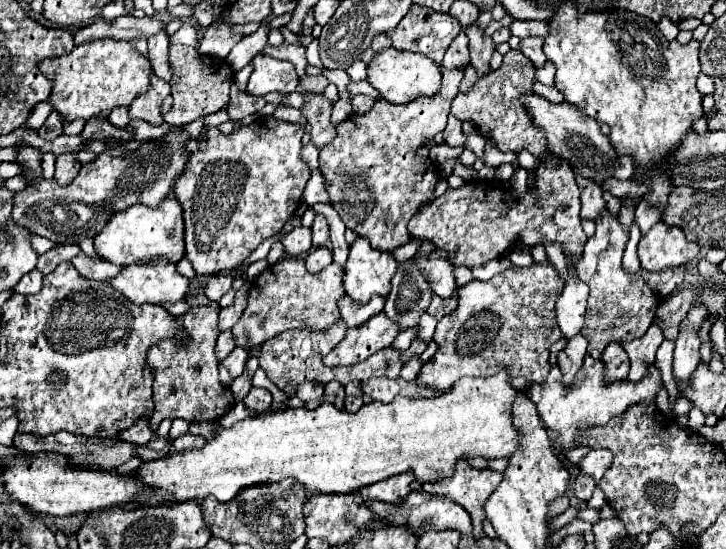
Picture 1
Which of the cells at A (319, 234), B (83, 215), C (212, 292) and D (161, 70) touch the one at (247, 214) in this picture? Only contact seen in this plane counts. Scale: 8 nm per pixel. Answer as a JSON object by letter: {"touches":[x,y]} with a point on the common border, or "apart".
{"A":"apart","B":{"touches":[180,174]},"C":{"touches":[217,273]},"D":"apart"}

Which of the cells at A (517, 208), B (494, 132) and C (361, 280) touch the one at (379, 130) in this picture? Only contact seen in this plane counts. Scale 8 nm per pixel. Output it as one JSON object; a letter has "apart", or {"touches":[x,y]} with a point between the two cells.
{"A":{"touches":[407,224]},"B":{"touches":[451,102]},"C":{"touches":[372,246]}}

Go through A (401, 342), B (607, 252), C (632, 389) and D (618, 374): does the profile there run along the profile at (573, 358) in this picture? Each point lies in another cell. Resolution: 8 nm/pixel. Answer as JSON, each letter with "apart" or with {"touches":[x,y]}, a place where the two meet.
{"A":"apart","B":{"touches":[587,340]},"C":{"touches":[560,368]},"D":"apart"}

